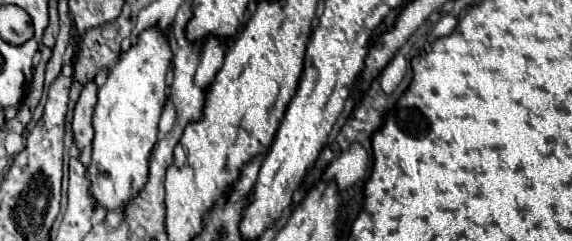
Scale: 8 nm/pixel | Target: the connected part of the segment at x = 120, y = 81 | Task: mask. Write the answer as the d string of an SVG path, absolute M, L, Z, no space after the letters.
M159 28L145 30L137 44L119 56L111 68L103 88L99 90L99 102L93 114L93 150L89 164L91 196L97 206L107 212L123 210L133 196L141 192L149 178L149 156L157 142L157 124L167 102L165 76L171 64L171 50L167 38Z

